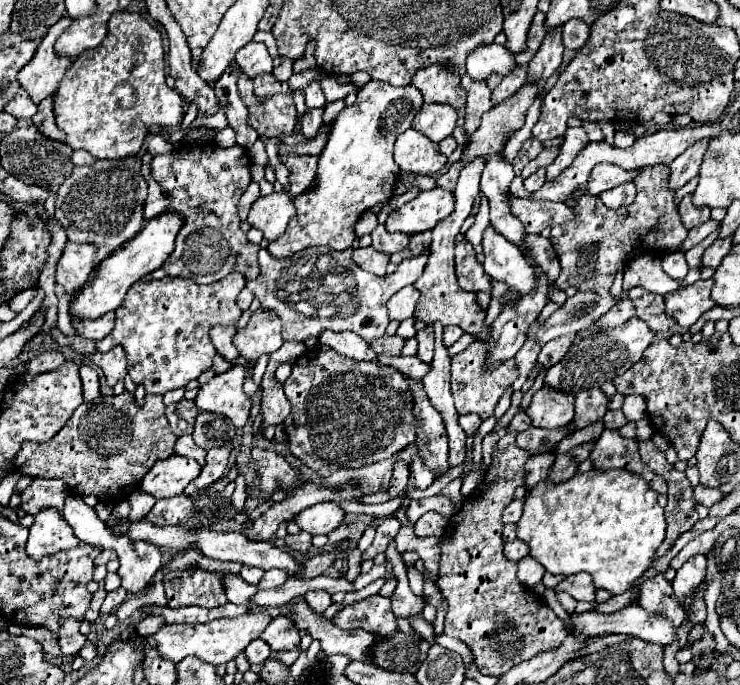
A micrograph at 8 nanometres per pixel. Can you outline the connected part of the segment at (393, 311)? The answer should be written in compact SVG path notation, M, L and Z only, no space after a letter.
M406 286L400 292L396 292L390 300L388 300L388 316L390 320L402 322L410 316L414 316L414 308L416 308L416 288L414 286Z

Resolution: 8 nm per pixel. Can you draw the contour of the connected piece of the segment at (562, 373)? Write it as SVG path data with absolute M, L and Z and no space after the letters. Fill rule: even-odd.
M636 316L618 328L596 330L596 334L588 330L590 328L578 332L576 342L570 346L566 356L558 364L548 368L544 376L544 386L570 394L576 394L578 390L584 388L600 388L604 382L614 380L618 374L624 374L624 370L628 370L634 362L638 362L638 358L654 338L648 326L644 326L644 322L640 322Z

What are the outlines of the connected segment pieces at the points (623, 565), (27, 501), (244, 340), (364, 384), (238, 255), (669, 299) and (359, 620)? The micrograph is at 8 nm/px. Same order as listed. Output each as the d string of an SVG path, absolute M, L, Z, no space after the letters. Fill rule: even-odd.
M608 470L594 472L592 498L590 498L590 472L576 474L562 484L538 482L526 498L524 514L518 522L518 536L530 546L530 554L546 568L550 574L576 574L588 572L596 588L604 588L610 594L626 592L652 564L654 550L662 544L666 532L664 510L656 502L656 492L632 472Z
M32 478L32 484L20 492L20 508L28 514L38 514L46 508L54 508L62 512L64 500L70 494L68 486L60 480L48 478Z
M258 308L250 316L246 328L236 332L234 336L236 348L246 360L256 362L262 354L272 354L282 346L280 328L282 324L276 314L272 314L270 310Z
M330 346L306 350L292 364L284 394L292 404L286 420L290 452L316 474L328 476L338 468L358 468L380 462L416 440L420 420L412 414L414 396L408 378L392 366L344 360Z
M206 140L206 144L186 144L178 152L154 156L150 174L170 200L164 212L176 212L184 218L176 236L176 248L162 266L168 276L190 278L198 284L218 282L230 272L242 272L246 280L258 278L256 256L260 246L248 242L238 218L240 194L250 184L250 160L244 148L220 148L212 140Z
M698 280L692 286L680 288L672 294L666 294L666 310L680 326L690 328L706 310L714 306L710 298L710 280Z
M380 594L344 606L338 612L336 626L342 630L362 628L366 632L384 634L384 636L392 636L398 632L396 616L390 610L390 598Z

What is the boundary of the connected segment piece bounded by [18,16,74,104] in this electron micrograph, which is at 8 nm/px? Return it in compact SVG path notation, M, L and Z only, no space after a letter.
M62 16L42 38L36 54L32 60L20 70L18 82L20 86L34 98L34 104L42 102L46 96L54 94L60 80L64 78L66 70L70 68L72 60L68 56L60 56L54 50L56 38L72 24L74 20L70 16Z

